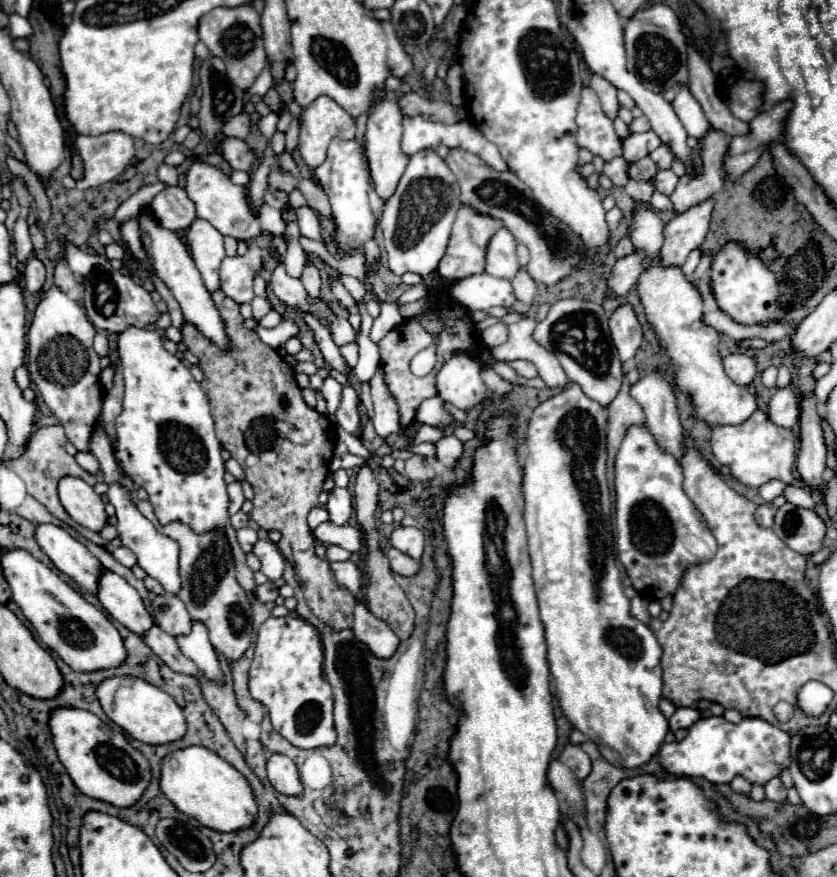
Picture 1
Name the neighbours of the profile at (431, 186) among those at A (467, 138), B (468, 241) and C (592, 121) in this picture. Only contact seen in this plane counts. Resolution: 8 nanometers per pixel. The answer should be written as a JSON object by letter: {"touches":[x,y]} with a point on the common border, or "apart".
{"A":{"touches":[423,150]},"B":{"touches":[449,238]},"C":"apart"}

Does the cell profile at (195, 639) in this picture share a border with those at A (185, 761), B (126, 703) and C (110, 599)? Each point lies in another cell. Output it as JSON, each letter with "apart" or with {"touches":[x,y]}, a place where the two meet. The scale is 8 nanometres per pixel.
{"A":"apart","B":"apart","C":"apart"}

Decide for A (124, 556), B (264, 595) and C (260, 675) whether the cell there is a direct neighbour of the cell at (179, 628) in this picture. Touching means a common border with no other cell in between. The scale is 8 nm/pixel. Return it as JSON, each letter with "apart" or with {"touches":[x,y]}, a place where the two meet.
{"A":"apart","B":"apart","C":"apart"}

